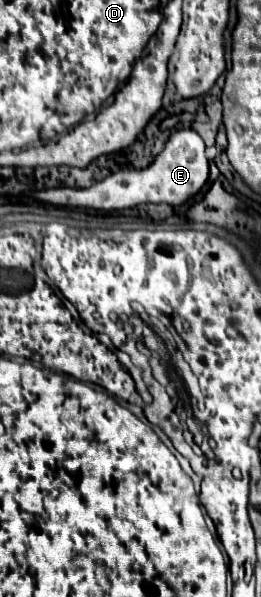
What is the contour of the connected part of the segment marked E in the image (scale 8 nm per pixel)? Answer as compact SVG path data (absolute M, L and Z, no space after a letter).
M178 130L170 136L164 150L158 154L154 164L144 170L116 172L90 188L54 188L40 190L32 198L48 202L54 206L74 206L74 208L94 208L94 210L124 210L138 204L170 204L180 206L192 198L208 180L208 158L204 140L194 130Z

